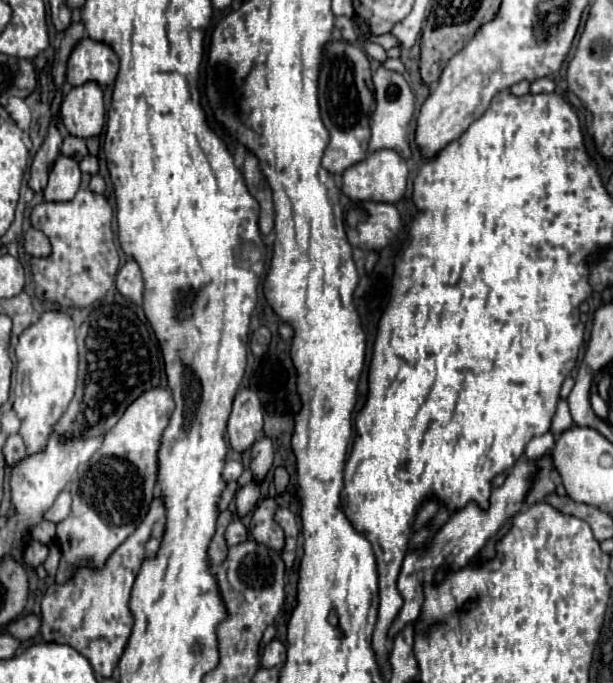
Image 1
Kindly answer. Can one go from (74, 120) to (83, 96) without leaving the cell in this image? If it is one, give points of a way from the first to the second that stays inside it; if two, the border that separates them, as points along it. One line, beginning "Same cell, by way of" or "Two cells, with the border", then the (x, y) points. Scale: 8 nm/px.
Same cell, by way of (74, 107)

